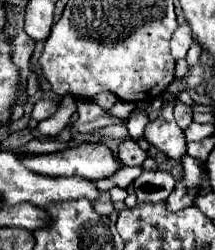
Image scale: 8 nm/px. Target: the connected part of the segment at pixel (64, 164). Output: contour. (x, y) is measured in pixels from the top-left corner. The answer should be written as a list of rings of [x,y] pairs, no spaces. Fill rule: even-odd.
[[[101,142],[67,148],[55,154],[23,156],[21,162],[43,176],[81,176],[87,180],[109,178],[119,170],[113,152]]]

